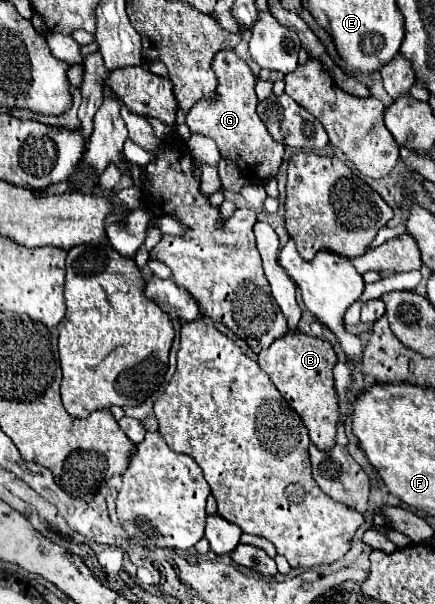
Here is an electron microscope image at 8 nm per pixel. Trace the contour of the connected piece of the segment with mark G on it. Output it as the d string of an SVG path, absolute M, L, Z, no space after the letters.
M222 50L216 54L212 68L218 76L218 96L214 102L200 100L186 114L188 128L192 132L200 132L212 138L218 144L222 158L234 162L242 170L244 178L266 180L268 176L276 176L284 156L284 146L274 138L270 138L264 122L256 114L256 104L258 104L254 92L256 78L250 66L242 58L238 58L234 50Z

